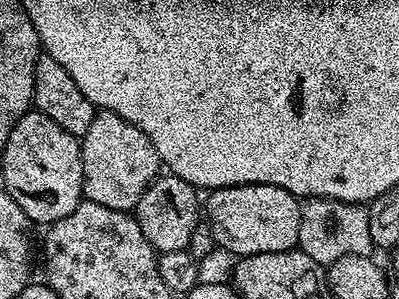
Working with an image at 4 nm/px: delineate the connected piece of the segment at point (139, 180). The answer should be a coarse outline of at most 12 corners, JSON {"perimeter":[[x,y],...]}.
{"perimeter":[[98,111],[80,137],[84,199],[136,209],[163,165],[151,138]]}

